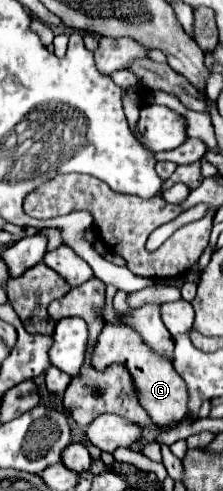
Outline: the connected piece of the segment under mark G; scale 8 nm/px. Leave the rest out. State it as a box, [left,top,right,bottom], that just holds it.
[93,321,189,427]

